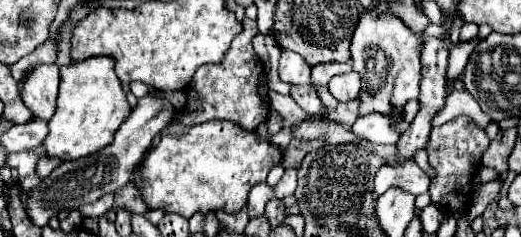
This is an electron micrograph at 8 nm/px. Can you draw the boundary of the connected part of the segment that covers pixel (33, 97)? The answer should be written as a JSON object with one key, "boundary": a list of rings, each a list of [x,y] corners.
{"boundary":[[[38,65],[30,71],[24,87],[22,101],[24,105],[40,119],[50,119],[56,111],[60,73],[56,65]]]}

